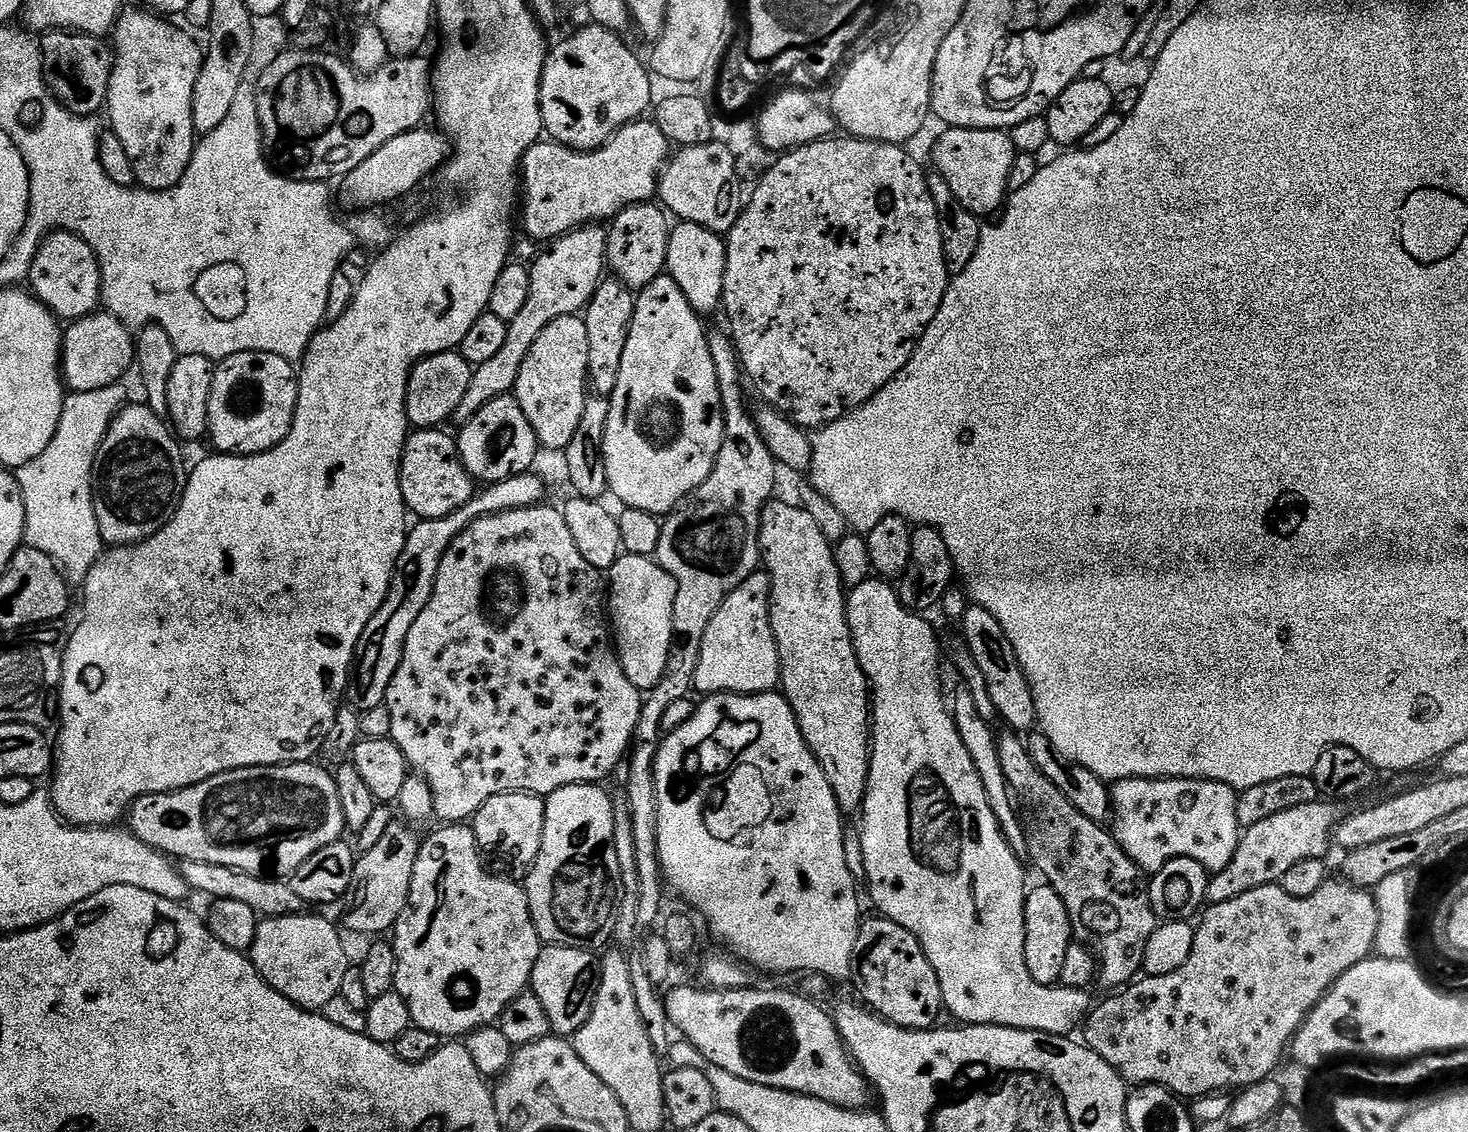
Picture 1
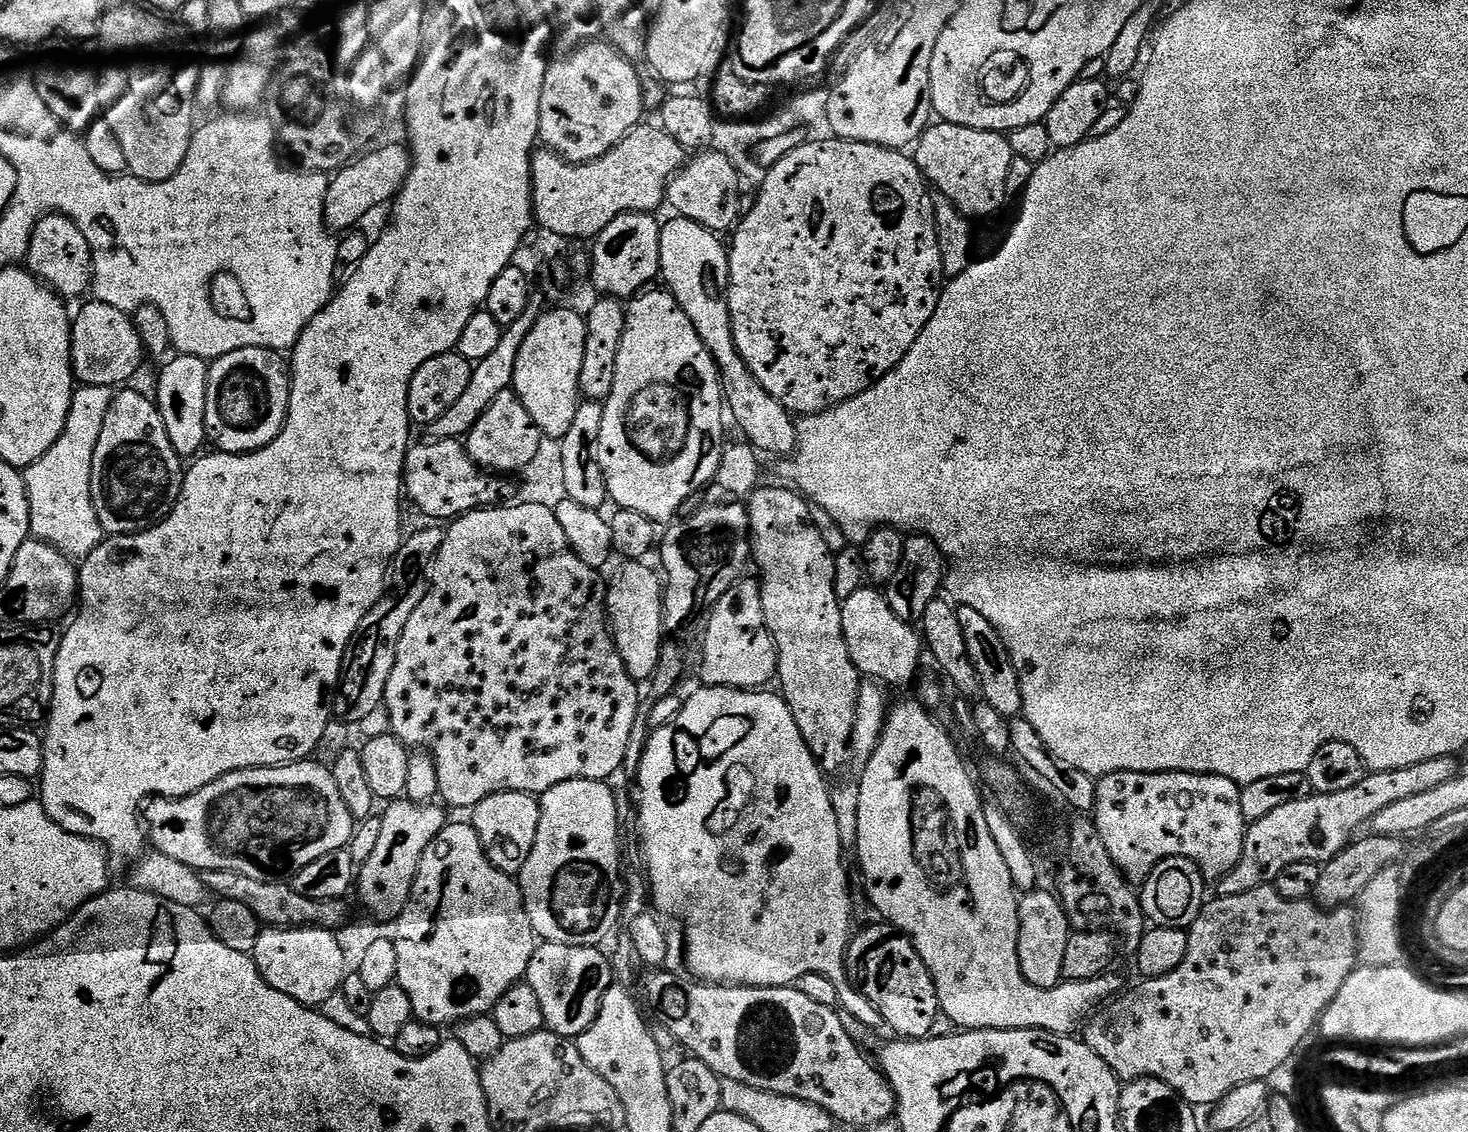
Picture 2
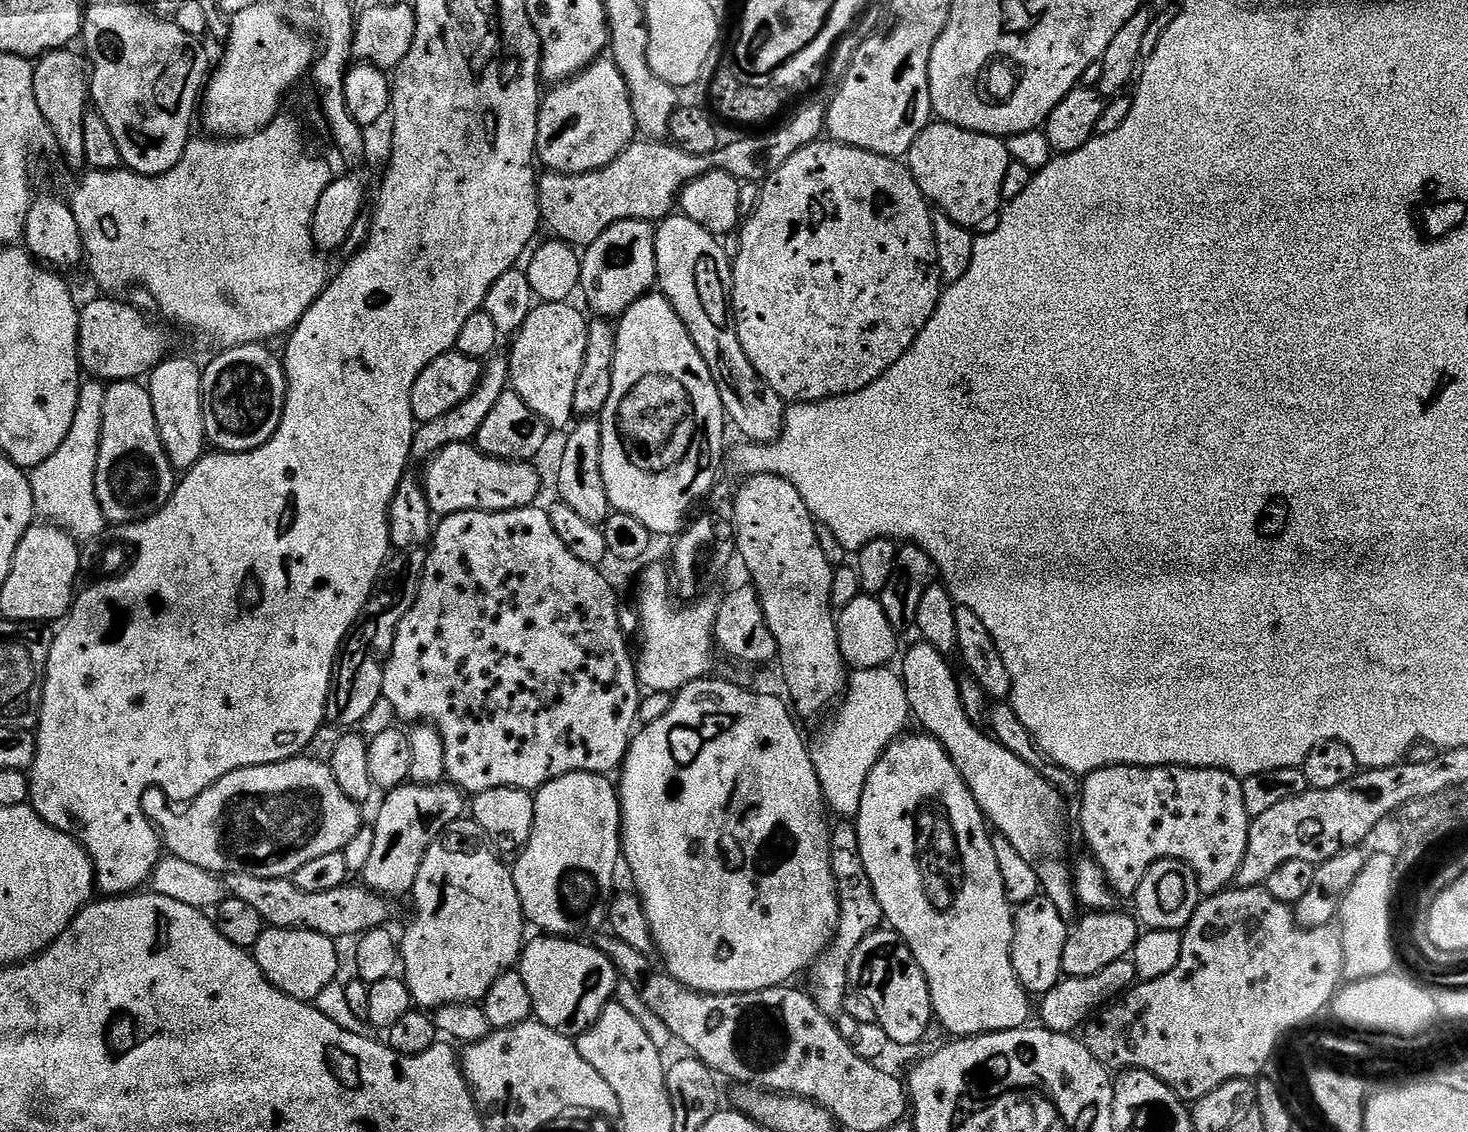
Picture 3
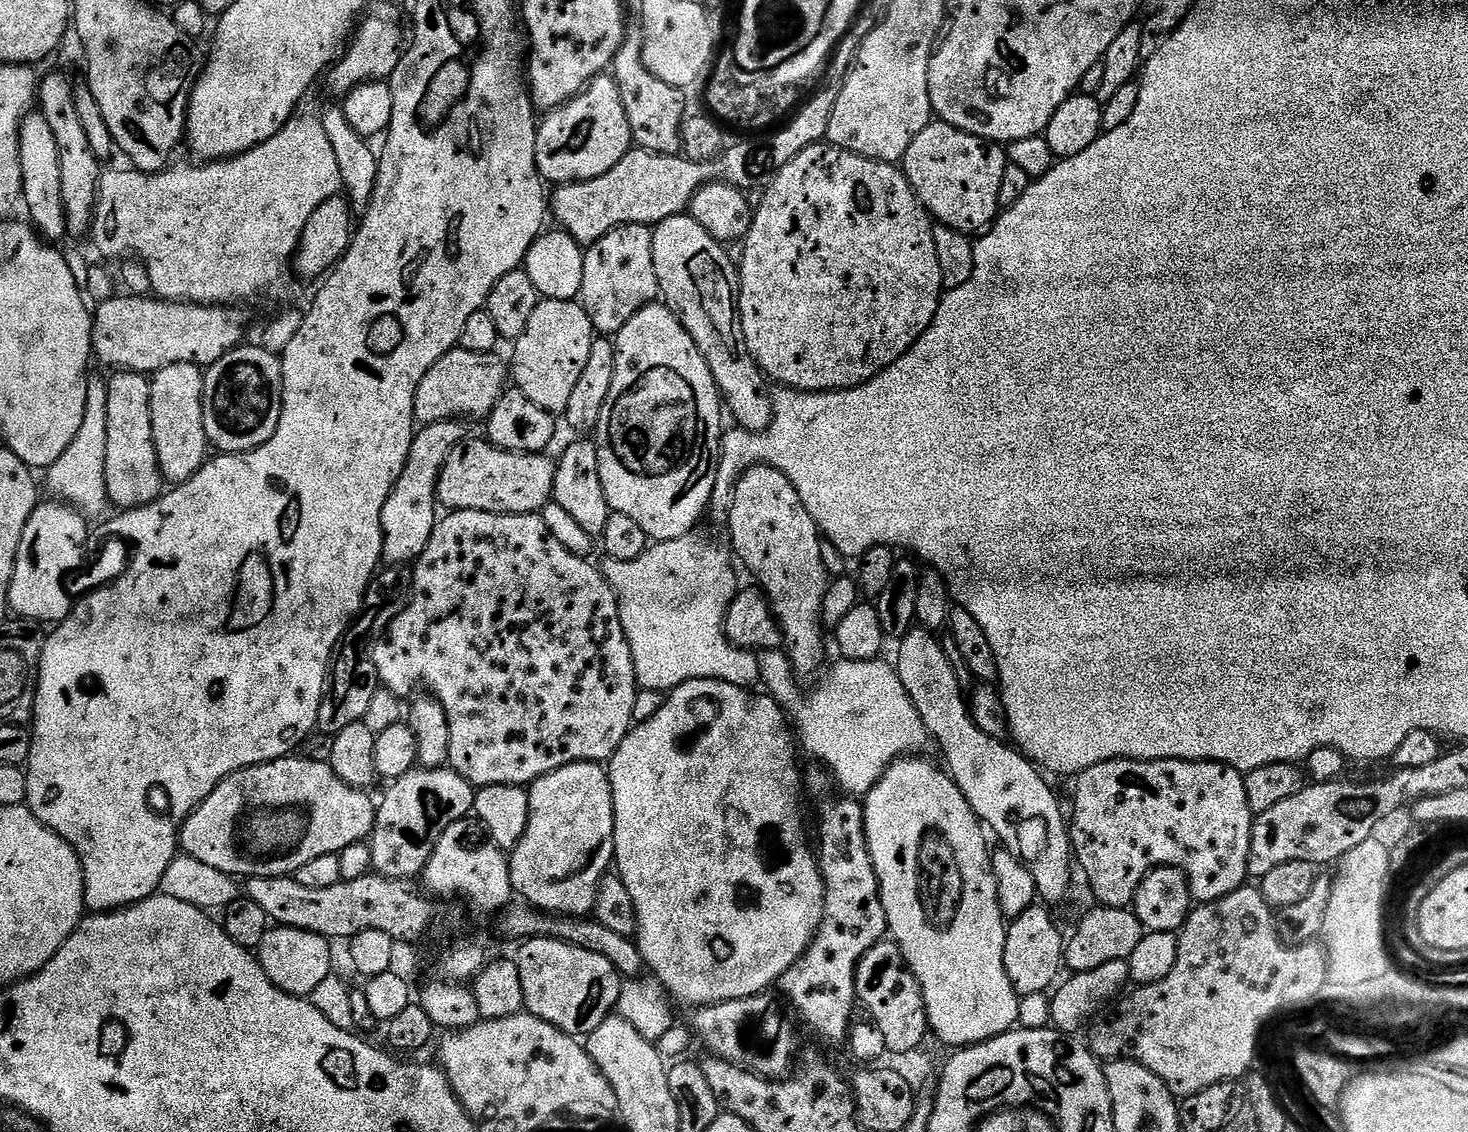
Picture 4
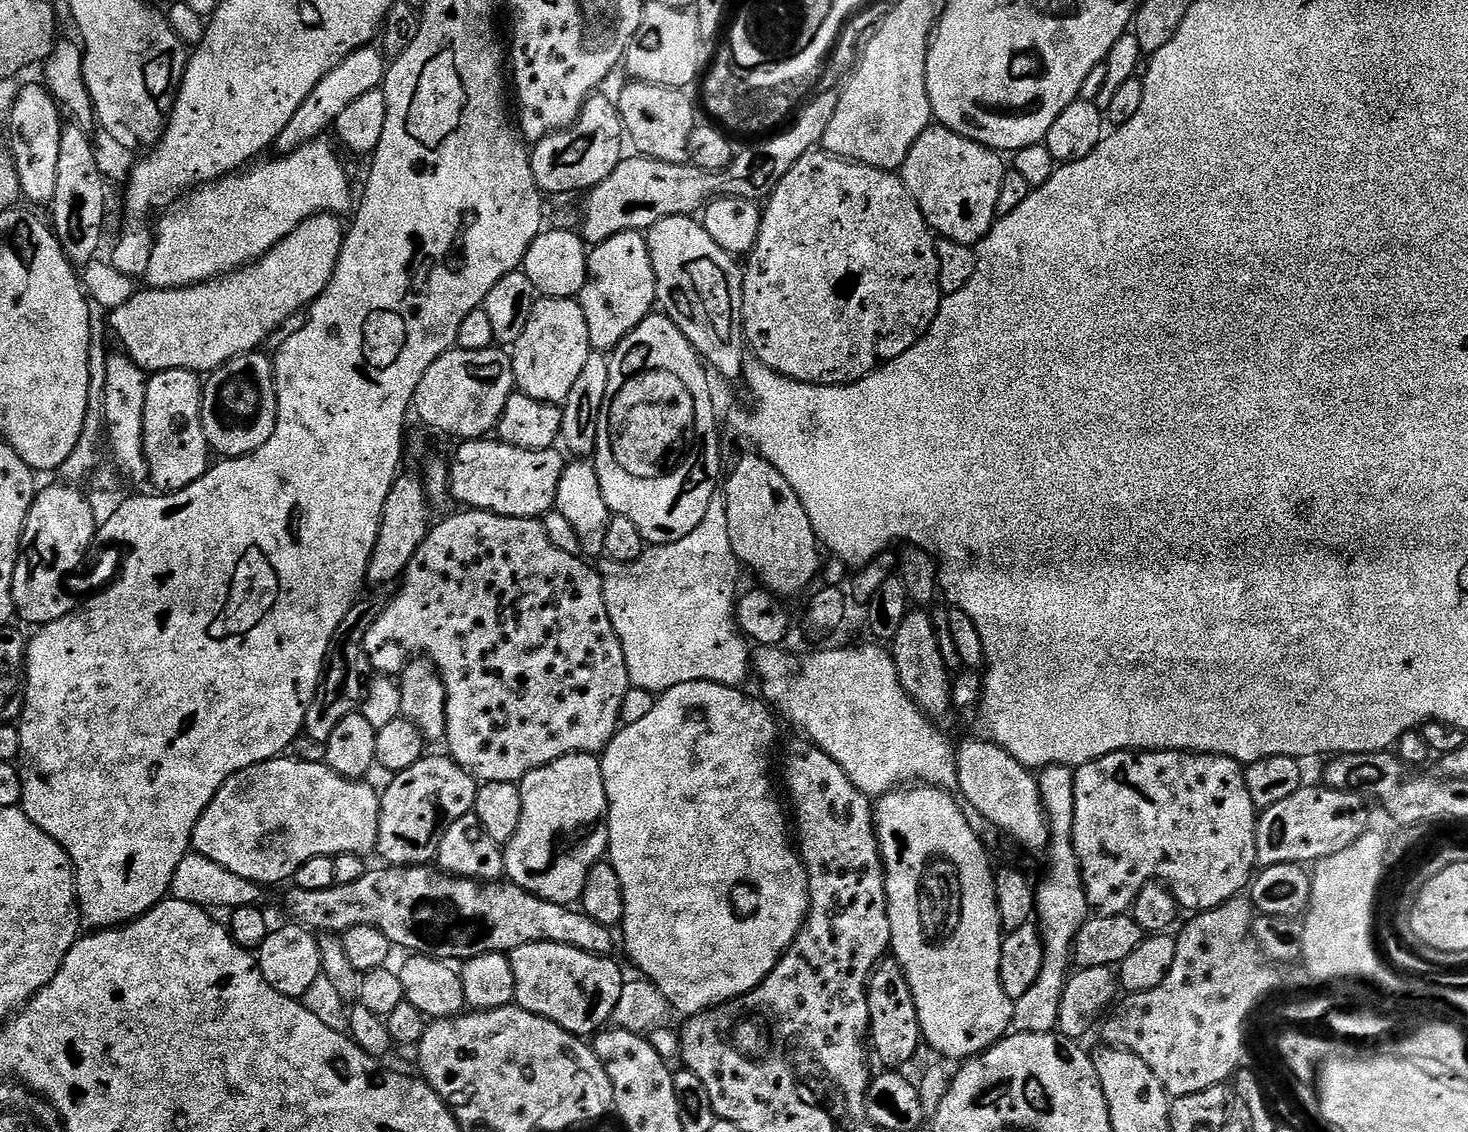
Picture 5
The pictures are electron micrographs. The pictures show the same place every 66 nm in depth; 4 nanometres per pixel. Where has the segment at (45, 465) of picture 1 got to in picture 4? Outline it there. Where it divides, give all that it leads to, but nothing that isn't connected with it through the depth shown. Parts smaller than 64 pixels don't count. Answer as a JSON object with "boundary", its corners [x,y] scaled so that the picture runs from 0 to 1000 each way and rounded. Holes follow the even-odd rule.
{"boundary":[[[61,331],[59,341],[59,366],[56,366],[56,377],[50,390],[45,394],[42,405],[32,414],[33,431],[36,435],[39,443],[43,443],[52,451],[58,457],[68,456],[74,445],[72,433],[72,348],[74,337],[69,331]]]}

